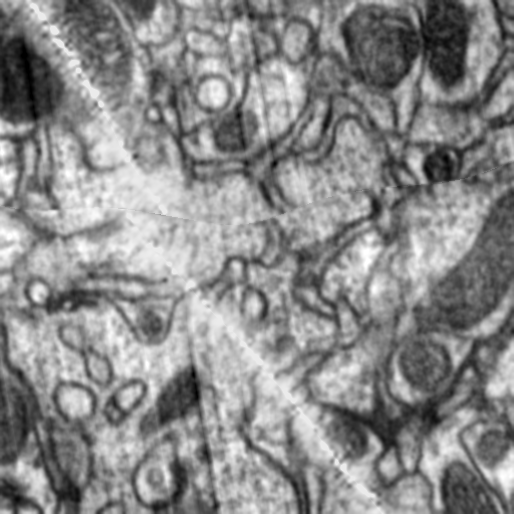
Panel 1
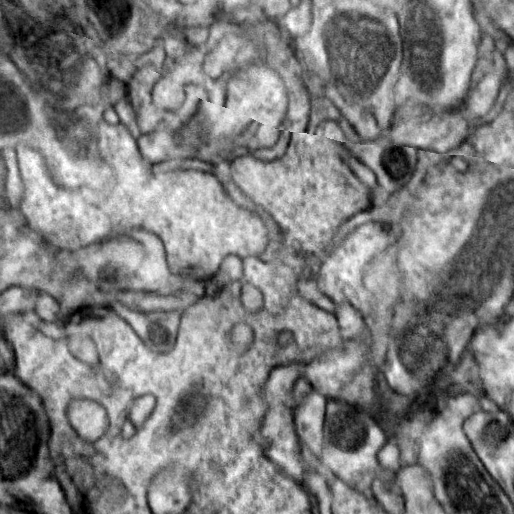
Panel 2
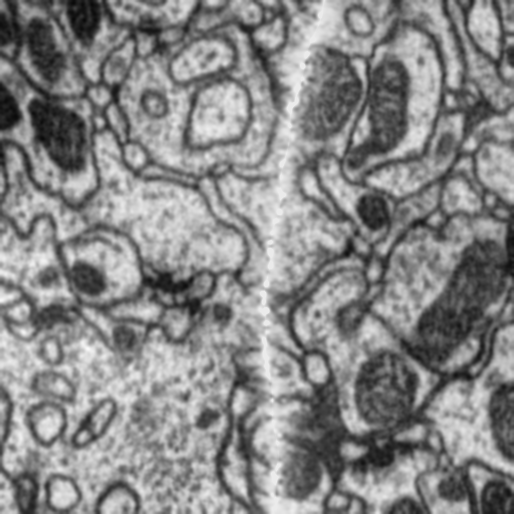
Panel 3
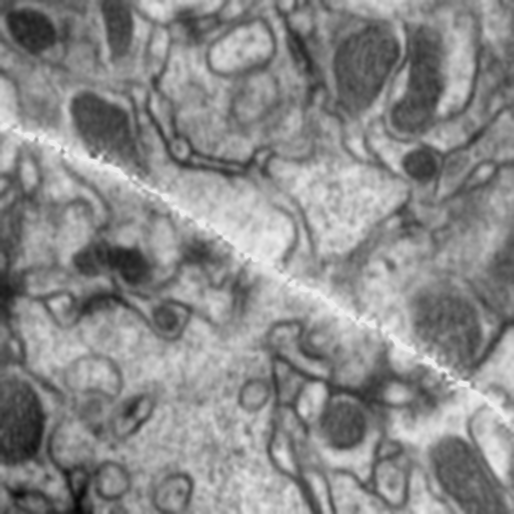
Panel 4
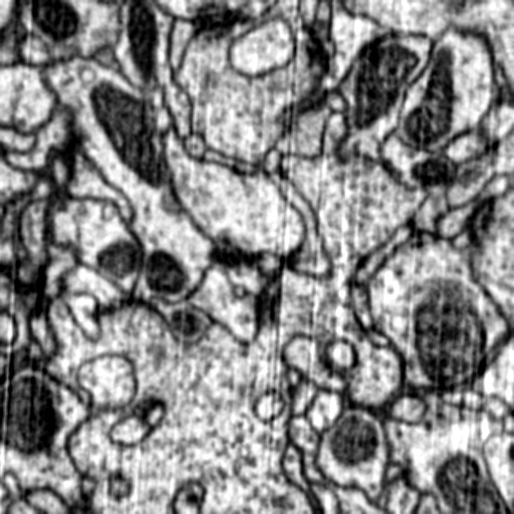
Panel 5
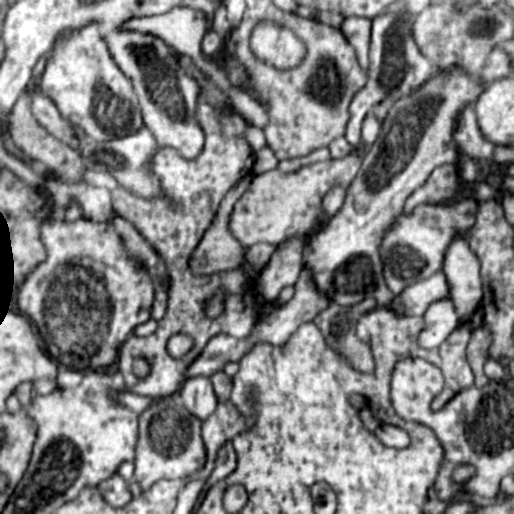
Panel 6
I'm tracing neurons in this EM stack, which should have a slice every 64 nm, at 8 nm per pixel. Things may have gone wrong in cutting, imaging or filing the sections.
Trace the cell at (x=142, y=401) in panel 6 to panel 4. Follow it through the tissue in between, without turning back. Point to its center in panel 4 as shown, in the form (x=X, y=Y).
(x=397, y=393)

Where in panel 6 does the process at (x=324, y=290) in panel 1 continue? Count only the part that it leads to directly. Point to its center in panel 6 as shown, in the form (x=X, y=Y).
(x=89, y=295)

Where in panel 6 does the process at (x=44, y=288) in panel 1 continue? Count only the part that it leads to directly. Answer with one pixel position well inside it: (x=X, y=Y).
(x=440, y=320)

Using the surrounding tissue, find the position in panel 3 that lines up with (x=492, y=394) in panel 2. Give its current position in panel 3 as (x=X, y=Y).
(x=448, y=452)

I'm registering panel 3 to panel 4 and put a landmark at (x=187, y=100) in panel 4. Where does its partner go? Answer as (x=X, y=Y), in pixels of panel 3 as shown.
(x=147, y=109)

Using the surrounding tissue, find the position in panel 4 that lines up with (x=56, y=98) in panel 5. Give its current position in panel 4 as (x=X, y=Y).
(x=38, y=112)

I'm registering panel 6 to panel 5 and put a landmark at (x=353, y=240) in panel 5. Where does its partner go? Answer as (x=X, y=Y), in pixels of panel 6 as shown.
(x=177, y=231)

